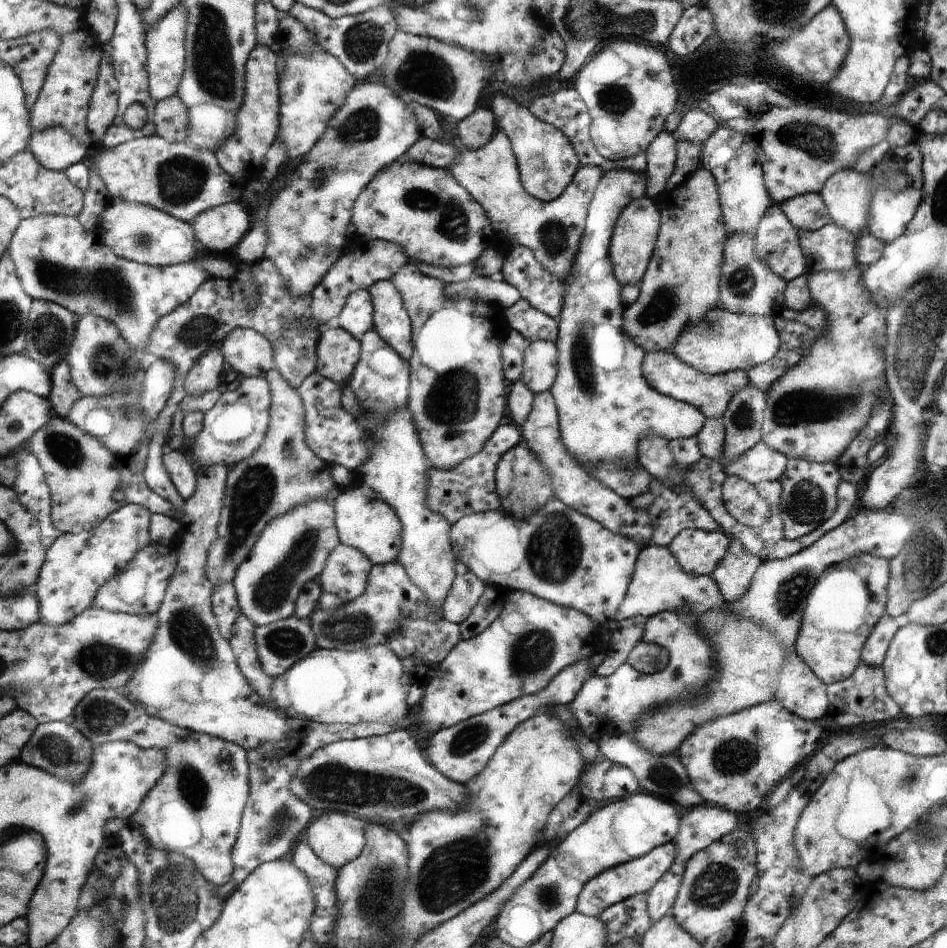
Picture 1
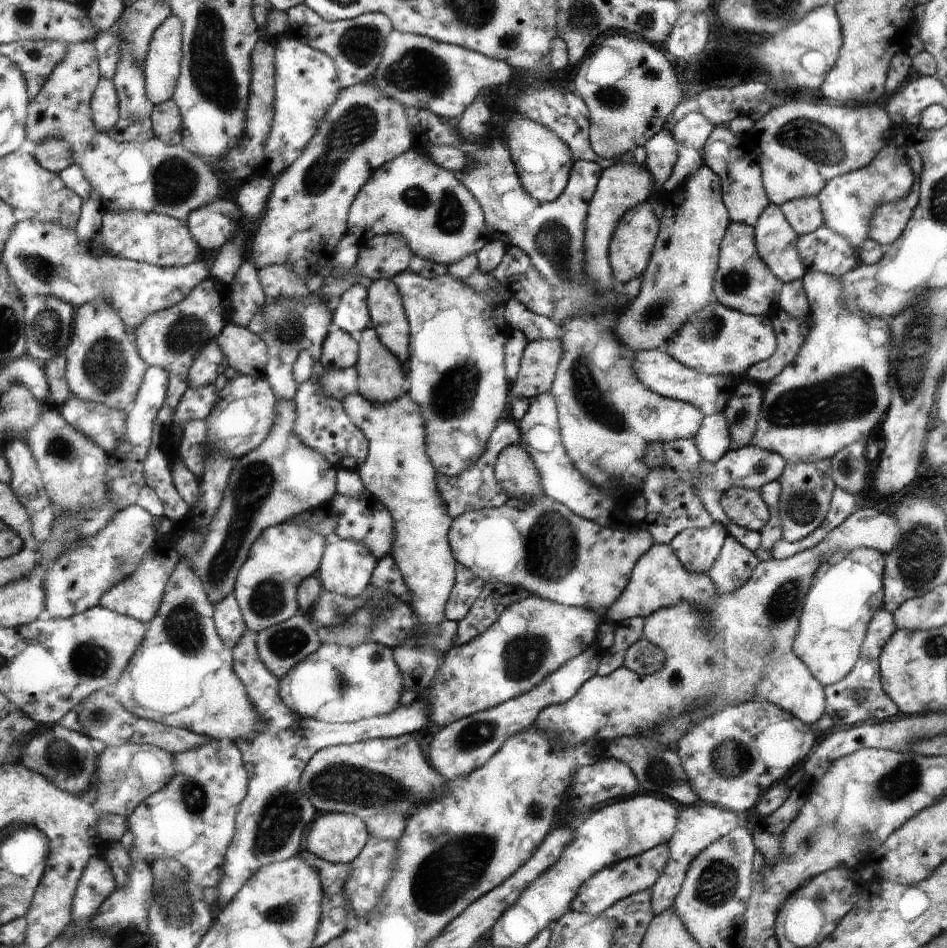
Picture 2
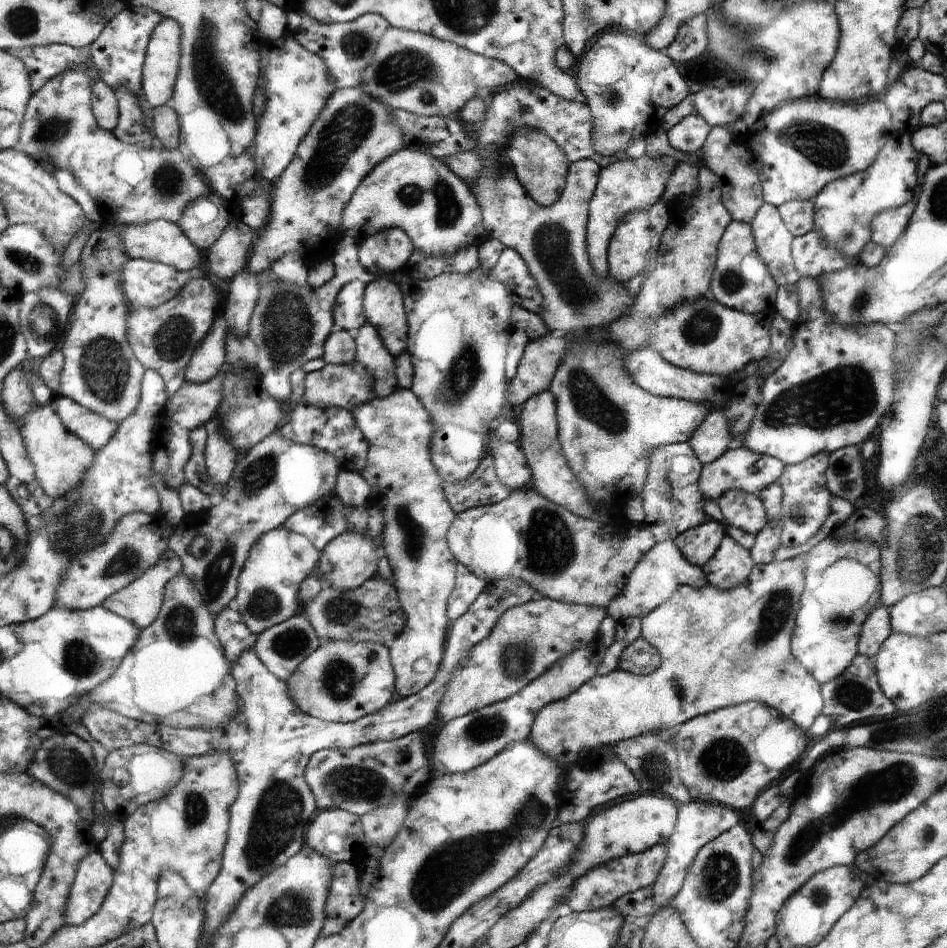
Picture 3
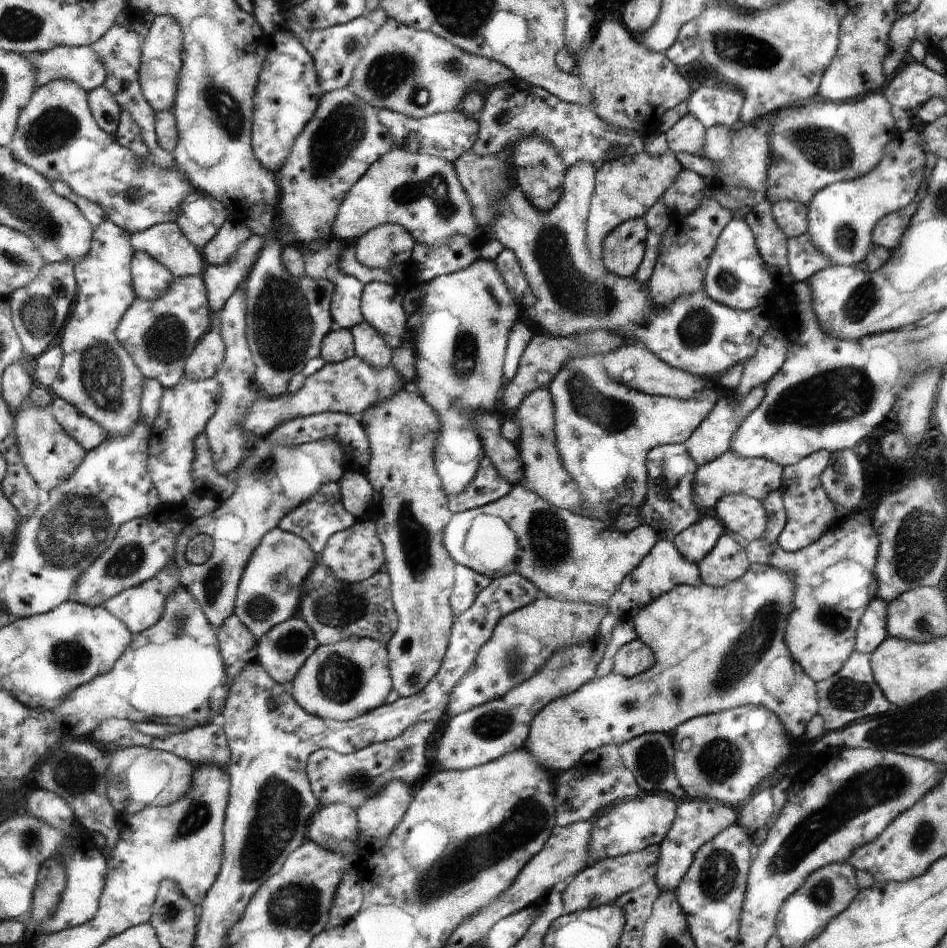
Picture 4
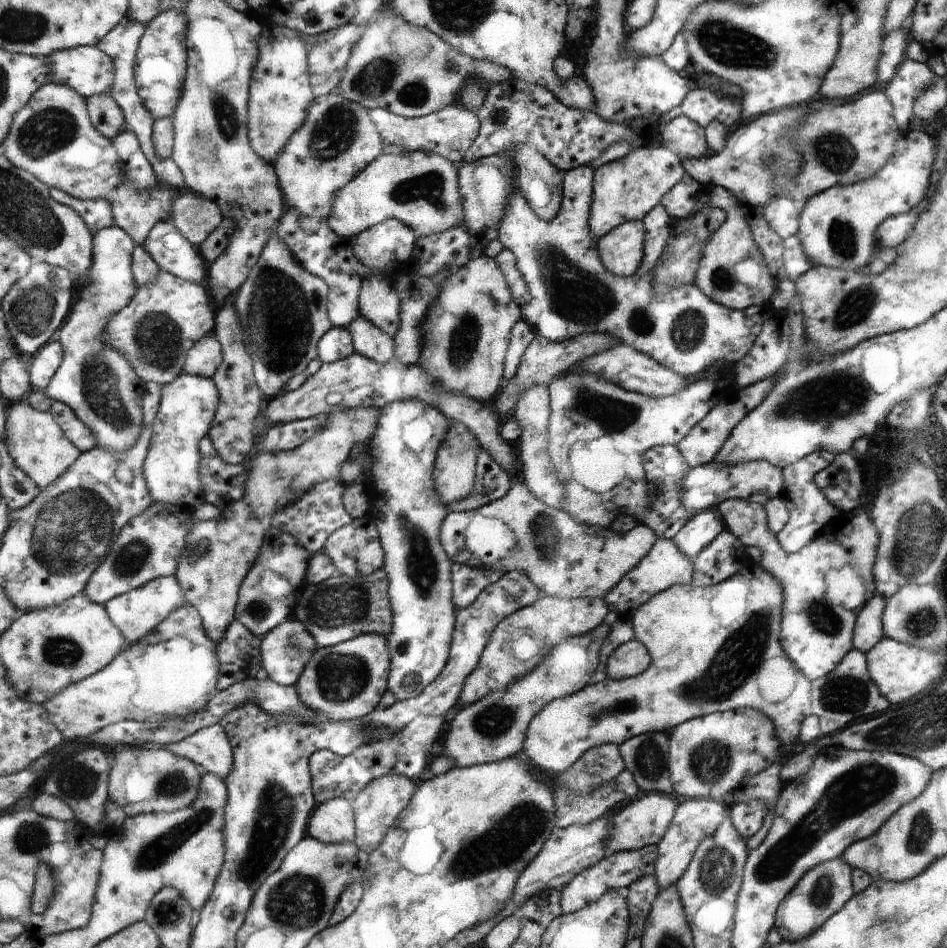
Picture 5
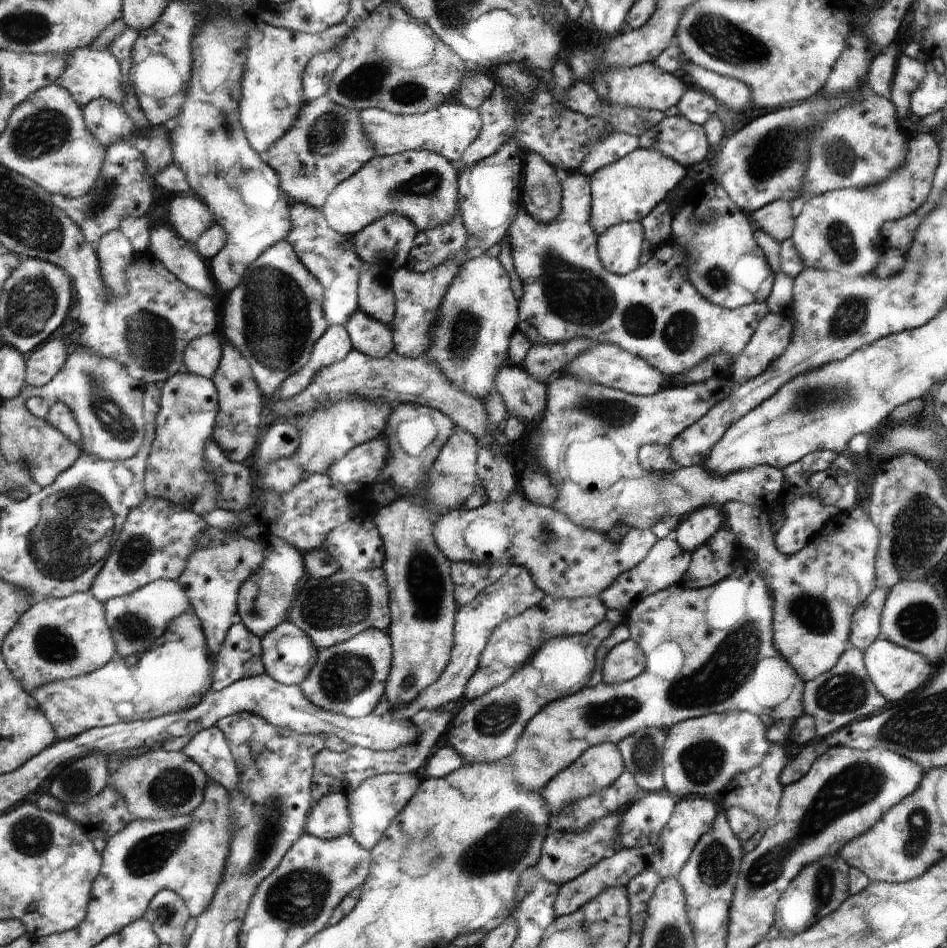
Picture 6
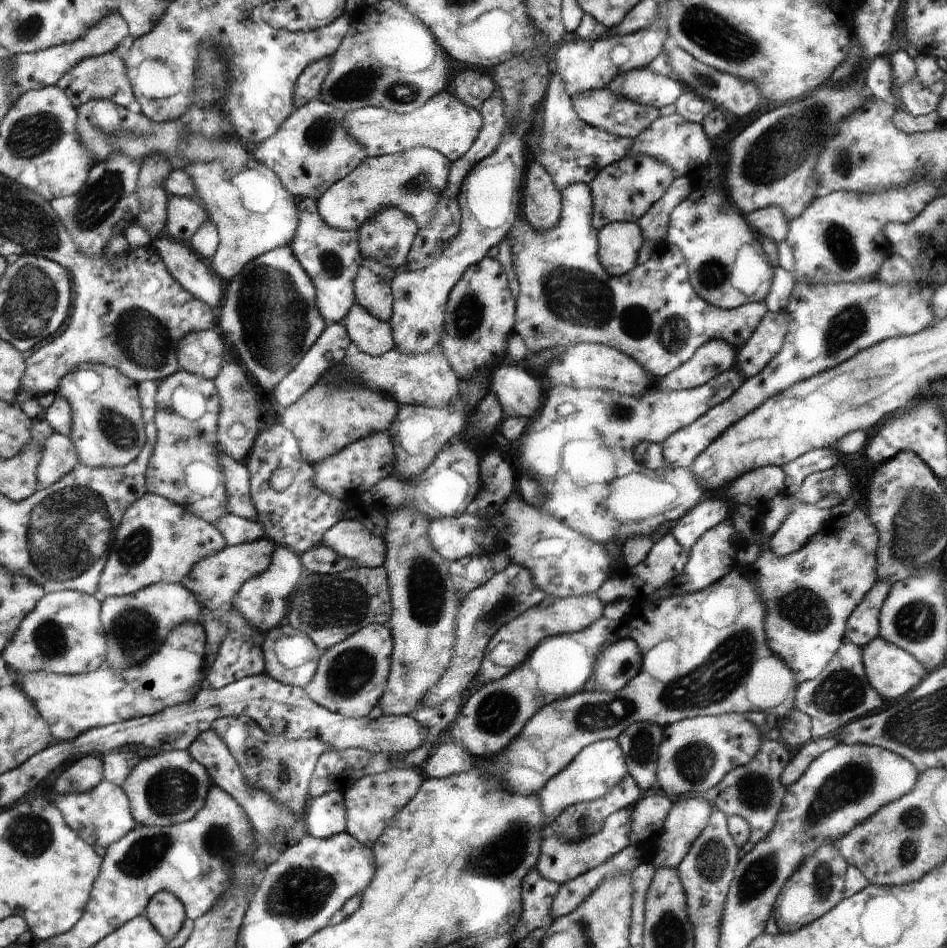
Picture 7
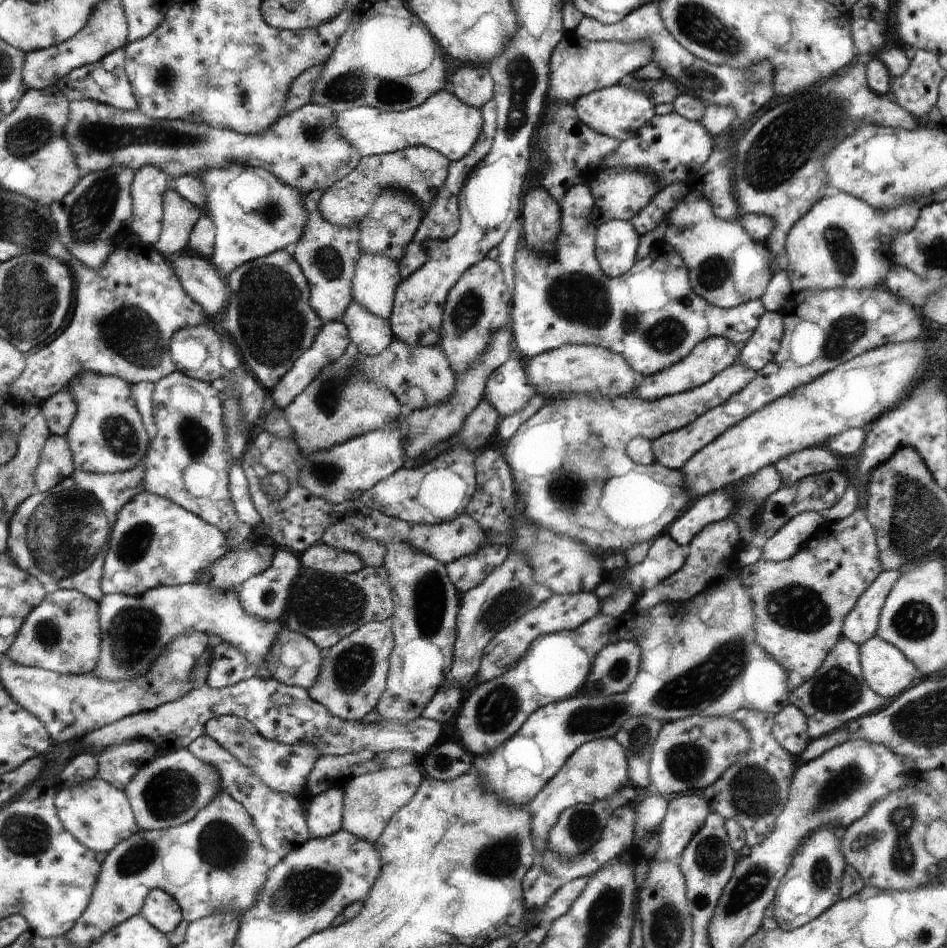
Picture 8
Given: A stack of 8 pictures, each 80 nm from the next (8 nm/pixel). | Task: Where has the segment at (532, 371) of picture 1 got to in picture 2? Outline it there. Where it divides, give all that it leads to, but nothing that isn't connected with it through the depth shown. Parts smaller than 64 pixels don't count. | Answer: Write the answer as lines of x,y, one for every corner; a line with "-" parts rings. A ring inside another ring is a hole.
557,339
528,341
516,380
512,385
513,396
530,400
550,391
560,353
561,344

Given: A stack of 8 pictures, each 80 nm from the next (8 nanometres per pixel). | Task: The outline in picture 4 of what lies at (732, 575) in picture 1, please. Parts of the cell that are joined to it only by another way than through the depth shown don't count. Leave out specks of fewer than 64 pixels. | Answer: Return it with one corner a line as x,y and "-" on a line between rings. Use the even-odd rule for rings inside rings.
726,531
698,568
704,585
723,587
744,576
751,565
747,549

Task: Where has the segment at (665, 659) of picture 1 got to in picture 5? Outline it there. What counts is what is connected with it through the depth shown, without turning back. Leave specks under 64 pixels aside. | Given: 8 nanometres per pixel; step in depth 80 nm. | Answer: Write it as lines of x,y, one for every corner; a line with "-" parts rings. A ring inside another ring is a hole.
636,640
625,642
611,654
607,662
608,677
626,679
643,673
652,664
650,652

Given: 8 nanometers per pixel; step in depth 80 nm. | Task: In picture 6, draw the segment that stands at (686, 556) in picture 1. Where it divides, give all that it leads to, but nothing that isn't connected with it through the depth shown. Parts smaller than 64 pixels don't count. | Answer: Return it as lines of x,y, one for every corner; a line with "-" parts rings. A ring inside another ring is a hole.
708,505
683,516
676,529
675,541
686,552
707,544
726,525
722,506

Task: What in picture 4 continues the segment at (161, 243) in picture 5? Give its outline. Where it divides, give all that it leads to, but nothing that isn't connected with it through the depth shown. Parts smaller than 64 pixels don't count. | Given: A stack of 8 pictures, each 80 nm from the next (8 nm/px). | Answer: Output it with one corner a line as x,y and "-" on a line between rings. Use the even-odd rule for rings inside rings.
172,222
159,223
151,229
135,232
131,241
136,252
151,254
176,277
200,275
202,268
205,268
200,252

